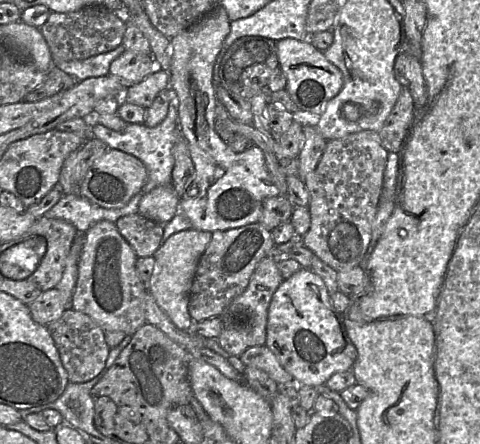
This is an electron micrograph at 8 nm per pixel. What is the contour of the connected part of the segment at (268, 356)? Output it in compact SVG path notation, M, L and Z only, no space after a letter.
M266 345L251 346L239 358L245 365L255 366L267 372L278 384L285 384L294 379Z

